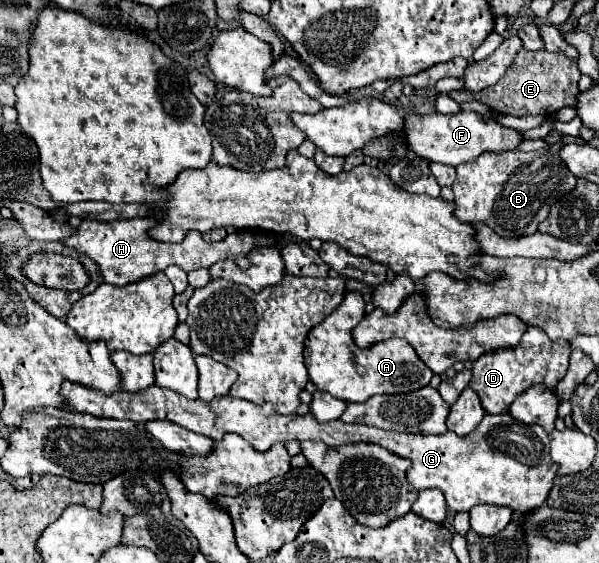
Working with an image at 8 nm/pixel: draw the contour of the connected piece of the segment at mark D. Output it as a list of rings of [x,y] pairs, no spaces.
[[[535,326],[527,328],[523,334],[519,348],[515,350],[497,350],[495,354],[483,354],[483,358],[473,362],[473,378],[471,388],[477,392],[481,406],[487,414],[503,414],[509,410],[511,402],[523,394],[527,388],[535,384],[543,384],[549,390],[555,390],[557,382],[565,376],[569,364],[569,344],[549,340],[543,330],[535,330]]]

